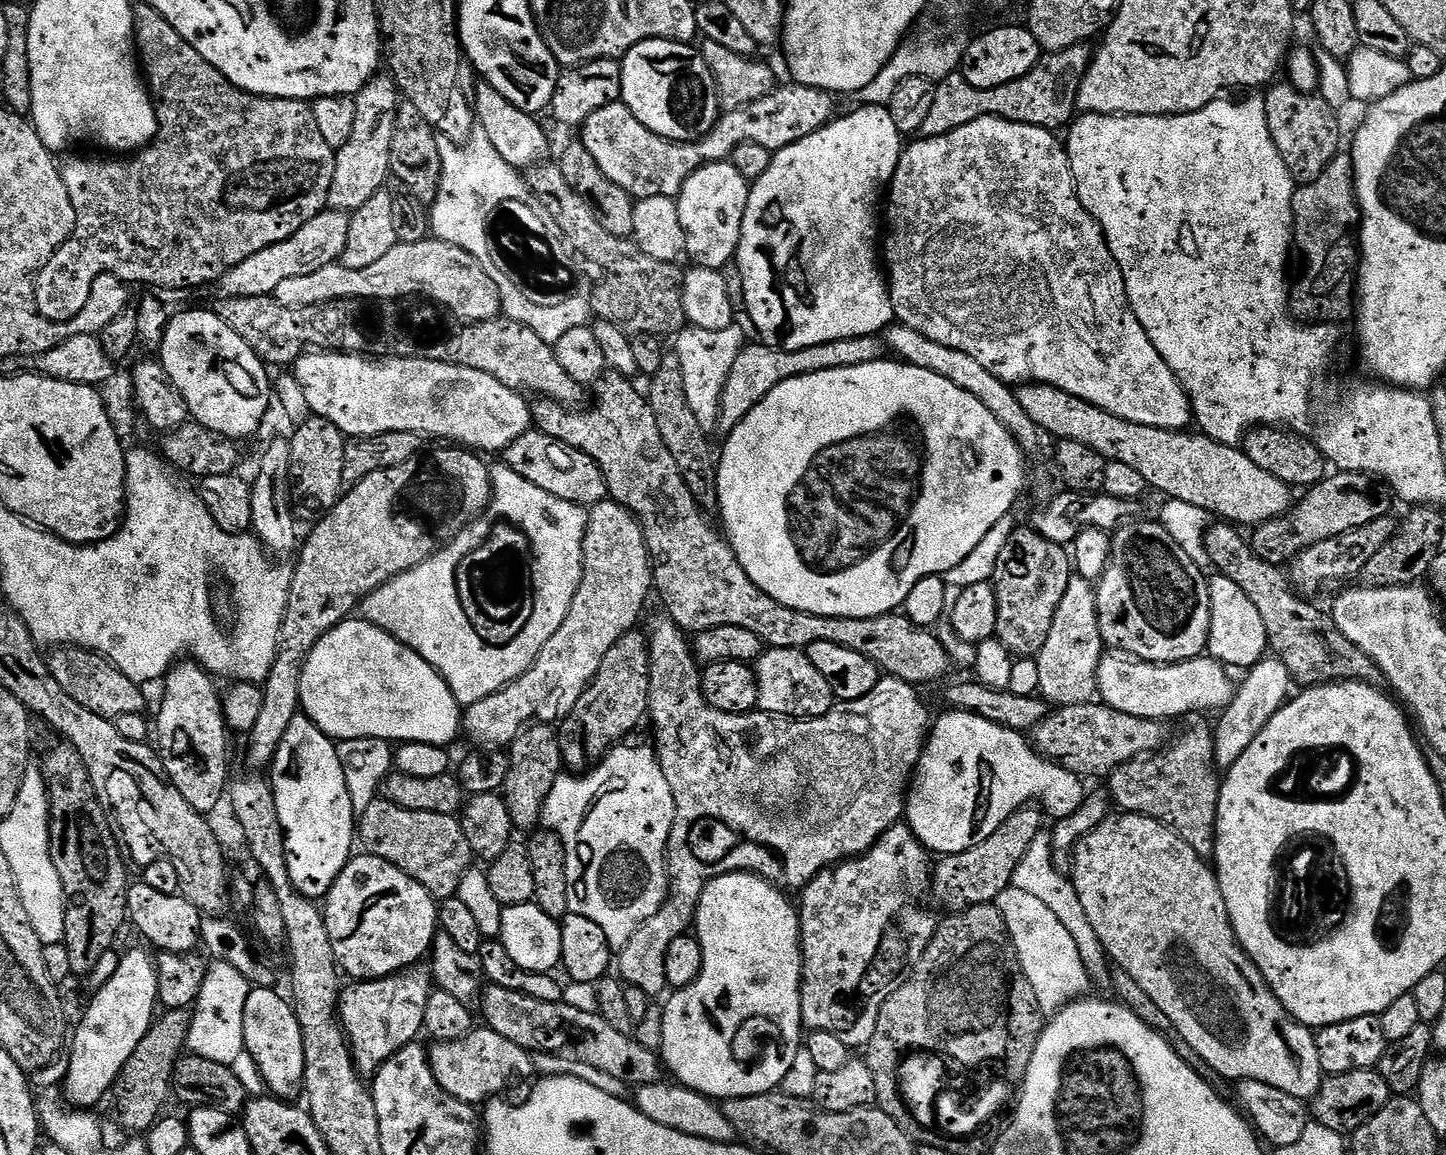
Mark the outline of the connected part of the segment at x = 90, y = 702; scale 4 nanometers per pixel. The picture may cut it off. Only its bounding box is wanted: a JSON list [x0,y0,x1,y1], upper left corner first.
[46,646,145,718]

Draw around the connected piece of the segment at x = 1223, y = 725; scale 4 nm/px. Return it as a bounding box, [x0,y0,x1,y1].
[1214,658,1294,770]

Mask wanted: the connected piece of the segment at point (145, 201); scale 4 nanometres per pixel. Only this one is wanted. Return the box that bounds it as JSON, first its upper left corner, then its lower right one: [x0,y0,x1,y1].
[36,2,336,324]

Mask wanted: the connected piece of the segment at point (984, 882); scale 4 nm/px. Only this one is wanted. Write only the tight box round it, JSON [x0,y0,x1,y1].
[931,807,1042,910]

